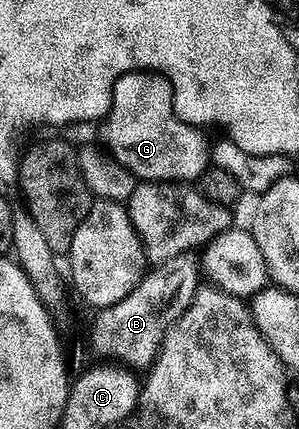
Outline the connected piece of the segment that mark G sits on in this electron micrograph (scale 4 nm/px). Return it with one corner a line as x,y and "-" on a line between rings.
127,72
114,82
112,104
108,108
108,115
102,121
104,127
103,147
108,155
117,160
130,174
134,174
137,181
153,182
196,182
210,167
210,144
204,141
199,127
182,122
178,111
177,101
174,99
172,83
161,72

